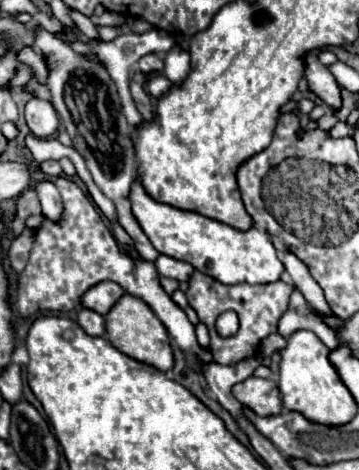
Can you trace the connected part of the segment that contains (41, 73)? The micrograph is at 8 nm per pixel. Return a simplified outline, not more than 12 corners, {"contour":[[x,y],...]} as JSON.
{"contour":[[34,46],[18,50],[16,60],[32,78],[48,84],[50,68],[46,54]]}

